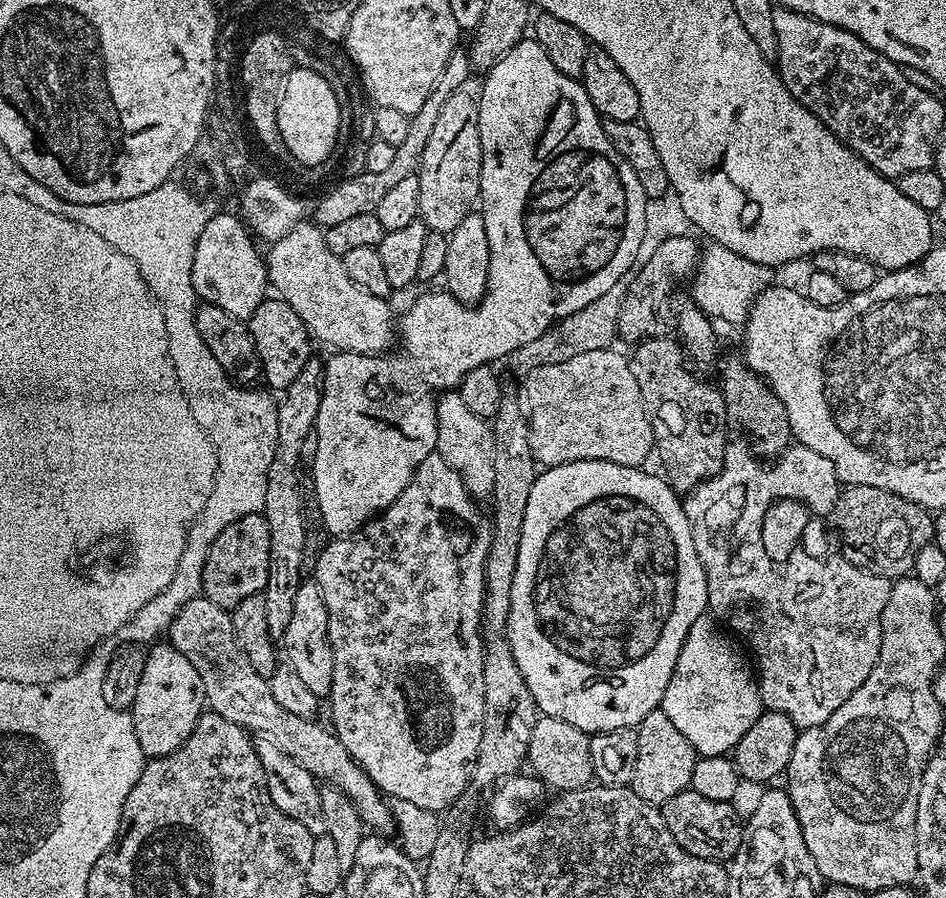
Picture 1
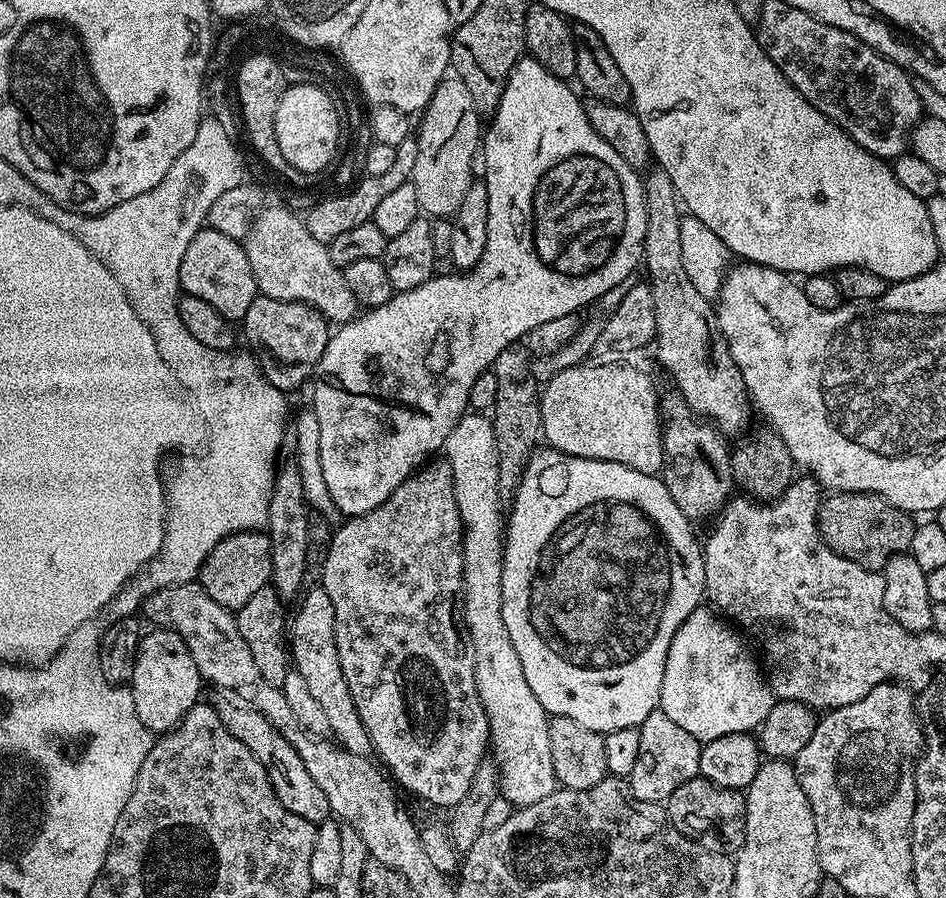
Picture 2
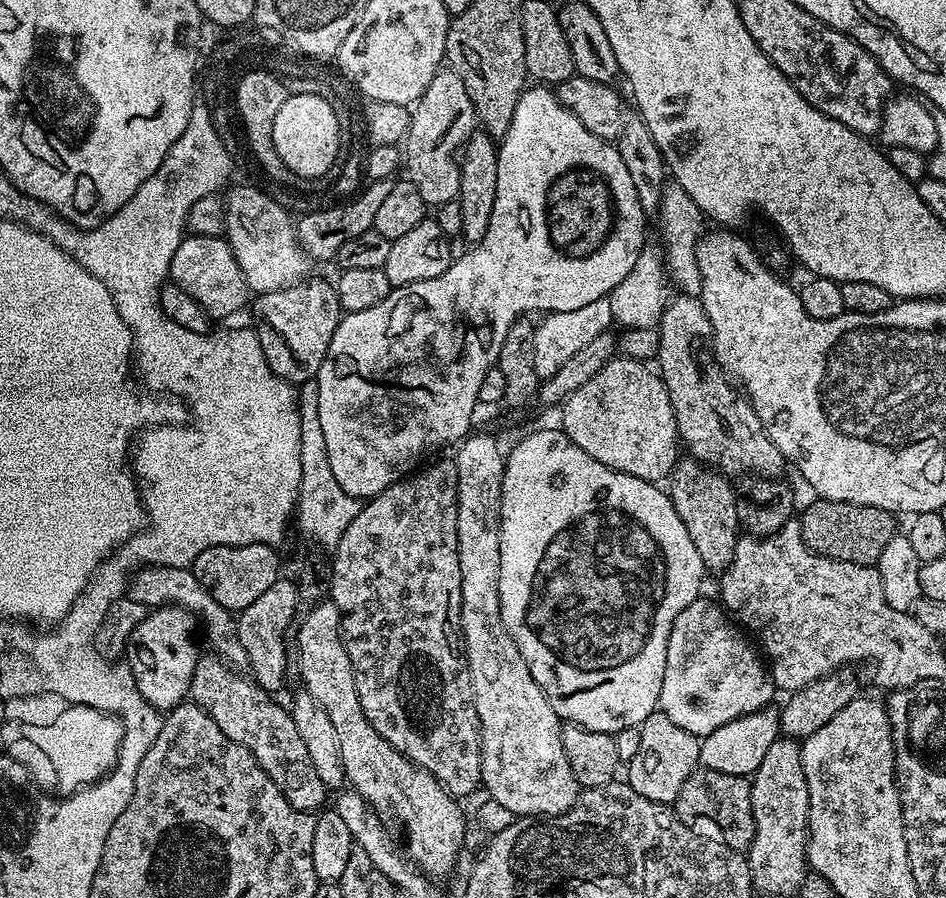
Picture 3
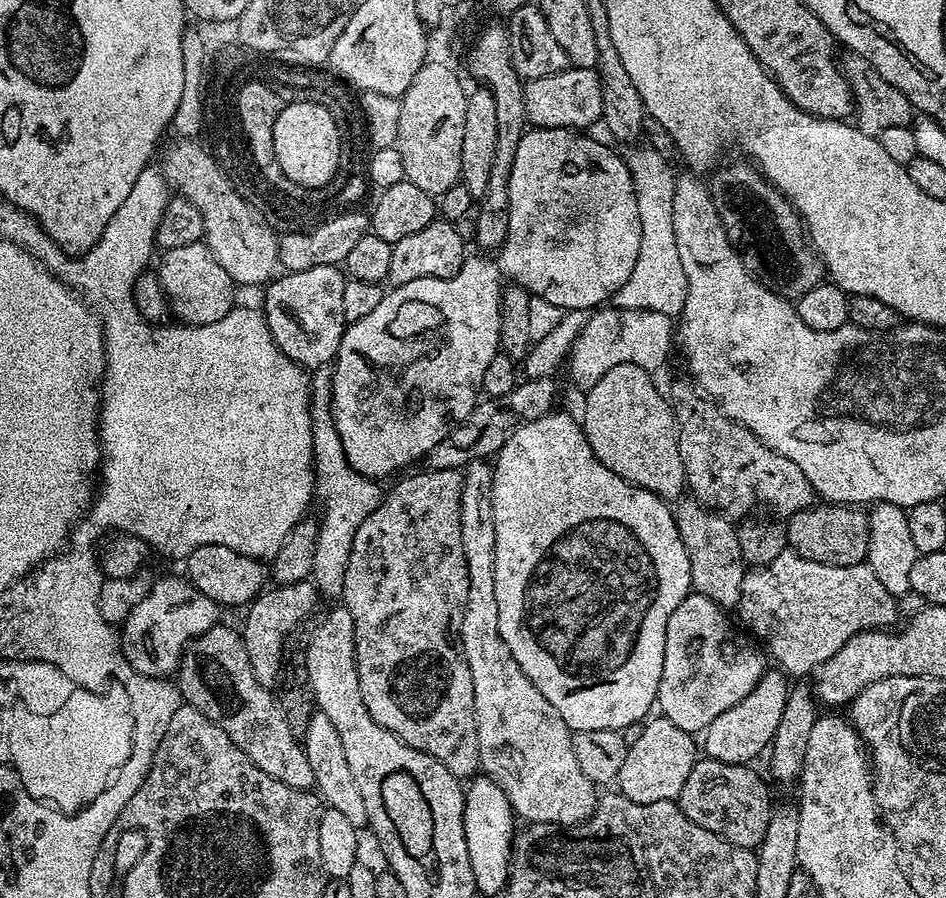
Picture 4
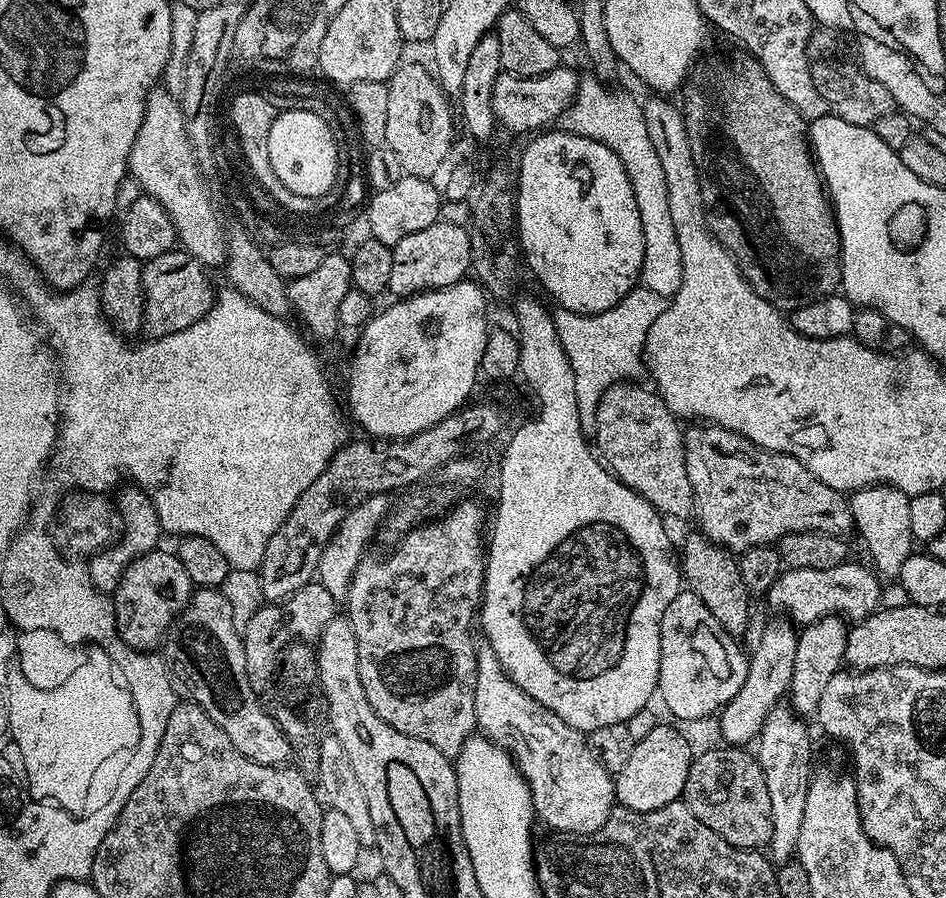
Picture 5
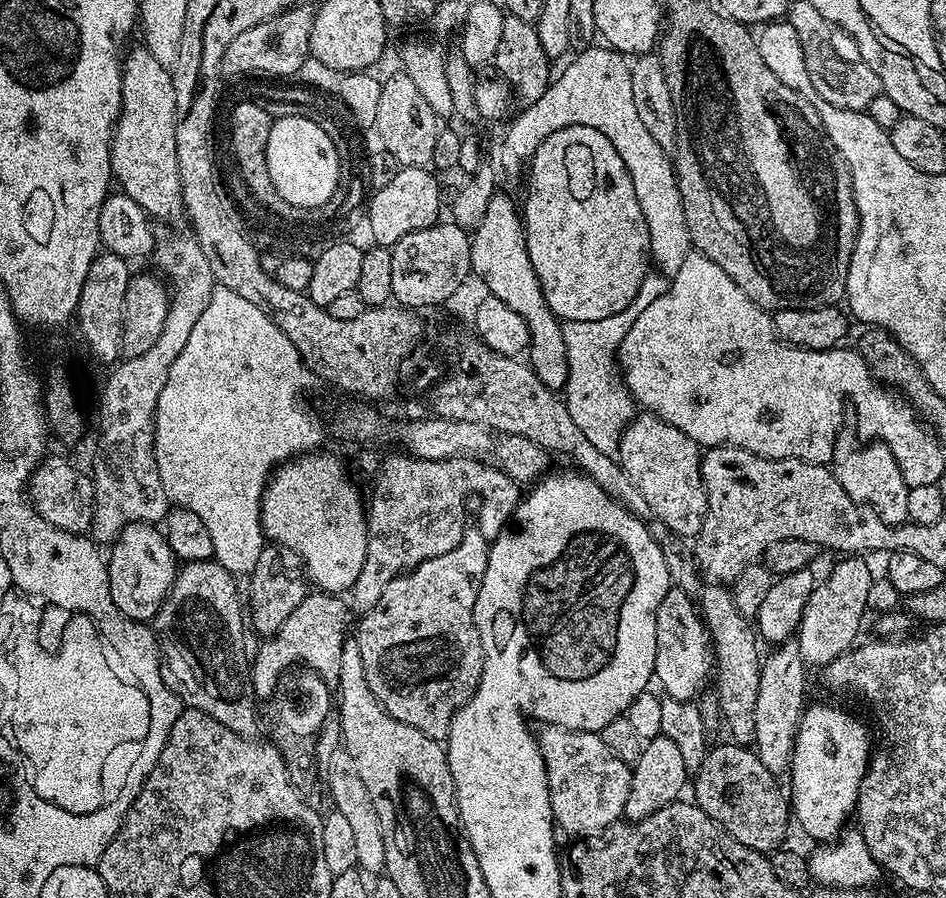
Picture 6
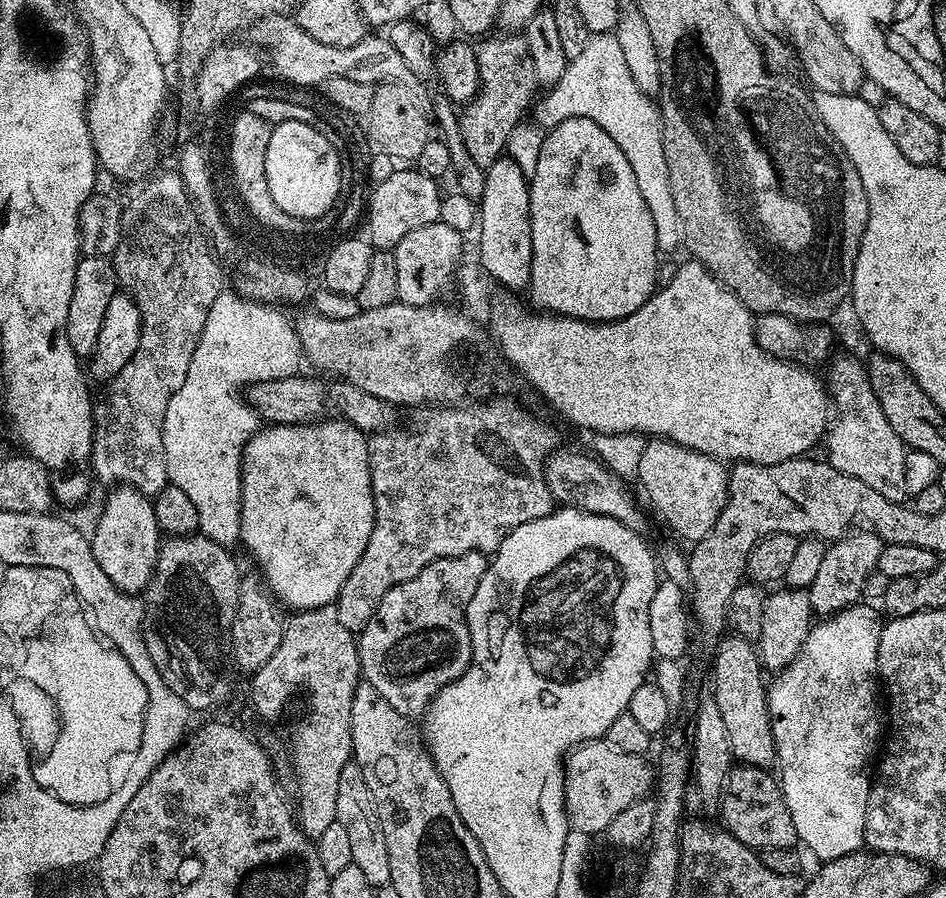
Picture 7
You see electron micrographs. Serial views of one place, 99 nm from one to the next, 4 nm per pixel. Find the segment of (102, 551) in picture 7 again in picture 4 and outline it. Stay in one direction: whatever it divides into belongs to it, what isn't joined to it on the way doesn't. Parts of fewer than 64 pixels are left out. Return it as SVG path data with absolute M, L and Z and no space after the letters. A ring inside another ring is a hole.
M183 575L164 576L157 584L155 581L149 587L146 598L130 610L130 618L124 620L118 632L120 649L138 674L171 677L179 669L180 659L189 642L221 623L220 612L221 605L206 598L206 594L202 594L202 590L198 590Z

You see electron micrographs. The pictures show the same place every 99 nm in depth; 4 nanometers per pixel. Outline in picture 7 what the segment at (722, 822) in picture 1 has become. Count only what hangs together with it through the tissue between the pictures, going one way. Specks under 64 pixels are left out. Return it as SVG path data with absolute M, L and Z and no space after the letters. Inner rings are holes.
M754 764L733 767L718 805L720 816L724 819L723 827L747 848L774 850L797 847L794 818L790 818L790 806L786 806L779 779L769 769L757 768Z

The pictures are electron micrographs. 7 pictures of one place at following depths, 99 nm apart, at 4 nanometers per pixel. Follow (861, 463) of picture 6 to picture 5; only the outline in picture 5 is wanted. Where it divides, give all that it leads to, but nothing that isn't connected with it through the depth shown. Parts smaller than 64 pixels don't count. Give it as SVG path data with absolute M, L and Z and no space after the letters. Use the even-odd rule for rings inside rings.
M871 484L868 488L860 488L851 493L852 523L855 531L860 531L864 544L868 547L871 567L881 577L899 577L902 562L912 555L914 541L910 530L910 498L902 490L889 484Z

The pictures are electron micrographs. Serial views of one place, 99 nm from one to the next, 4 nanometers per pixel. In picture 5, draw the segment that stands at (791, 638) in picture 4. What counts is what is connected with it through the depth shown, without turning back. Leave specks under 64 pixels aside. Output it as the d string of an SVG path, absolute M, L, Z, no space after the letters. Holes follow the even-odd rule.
M845 562L830 570L788 568L781 571L774 586L766 593L766 600L796 626L816 624L827 616L839 616L848 622L865 620L880 608L882 584L871 567L852 563Z

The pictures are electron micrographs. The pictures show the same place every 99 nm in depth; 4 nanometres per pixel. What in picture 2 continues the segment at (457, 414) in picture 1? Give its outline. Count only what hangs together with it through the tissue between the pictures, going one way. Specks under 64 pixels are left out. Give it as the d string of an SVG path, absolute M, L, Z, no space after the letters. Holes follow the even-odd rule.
M465 414L461 416L460 421L456 424L456 429L452 431L446 438L442 449L443 455L448 461L450 470L452 471L452 485L454 486L454 502L458 506L458 514L460 521L464 527L464 545L462 546L462 562L464 563L464 629L468 631L468 638L472 641L472 653L474 654L474 674L476 675L476 693L484 707L484 713L488 719L488 734L490 737L490 752L494 757L494 763L500 770L500 790L503 799L508 799L512 806L523 806L525 804L533 804L534 802L542 802L542 798L546 798L550 793L556 791L558 785L556 775L554 774L554 758L550 754L550 730L548 729L549 715L547 710L542 706L540 697L534 694L534 690L530 690L529 684L526 682L526 674L522 674L522 662L518 659L518 650L514 650L514 642L510 642L510 630L506 630L506 622L502 618L502 570L504 569L504 534L506 531L506 522L503 513L500 514L502 501L500 491L498 490L498 446L496 445L496 435L492 429L491 419L484 414Z

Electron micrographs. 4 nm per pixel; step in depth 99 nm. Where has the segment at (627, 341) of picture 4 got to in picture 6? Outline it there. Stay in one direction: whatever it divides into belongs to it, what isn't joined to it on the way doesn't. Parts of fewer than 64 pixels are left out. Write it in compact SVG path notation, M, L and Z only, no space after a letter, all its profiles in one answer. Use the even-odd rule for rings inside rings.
M652 270L643 279L634 301L618 314L597 321L563 321L563 342L567 354L567 382L564 387L564 401L574 418L574 426L586 434L586 439L602 454L615 457L620 451L620 436L634 418L638 405L619 371L618 357L622 342L631 326L638 320L643 310L662 295L669 292L671 277Z

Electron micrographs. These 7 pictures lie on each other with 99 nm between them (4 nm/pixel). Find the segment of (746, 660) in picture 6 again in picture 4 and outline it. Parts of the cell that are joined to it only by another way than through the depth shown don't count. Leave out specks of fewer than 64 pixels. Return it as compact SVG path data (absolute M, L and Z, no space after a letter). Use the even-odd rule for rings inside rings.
M684 498L675 505L674 515L682 546L690 558L692 587L699 595L710 598L718 607L732 610L740 603L746 565L742 546L738 546L737 525L722 512L707 508L695 498Z

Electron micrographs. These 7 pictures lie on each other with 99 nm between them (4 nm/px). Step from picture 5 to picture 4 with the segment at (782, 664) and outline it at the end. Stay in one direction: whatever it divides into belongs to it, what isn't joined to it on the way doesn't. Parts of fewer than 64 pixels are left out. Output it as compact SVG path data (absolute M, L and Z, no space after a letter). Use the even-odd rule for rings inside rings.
M766 670L758 685L740 702L718 714L708 729L705 729L702 748L711 760L730 762L731 764L748 764L756 756L761 756L771 745L772 738L782 720L782 713L788 701L790 691L789 677L779 670Z

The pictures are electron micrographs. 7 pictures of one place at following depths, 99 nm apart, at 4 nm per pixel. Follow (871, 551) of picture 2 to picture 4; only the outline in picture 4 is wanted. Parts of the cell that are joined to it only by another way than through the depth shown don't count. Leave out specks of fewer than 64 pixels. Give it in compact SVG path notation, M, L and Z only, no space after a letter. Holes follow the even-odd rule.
M820 502L787 517L788 546L810 562L822 562L826 566L854 566L868 559L870 546L870 522L868 512L860 506Z

